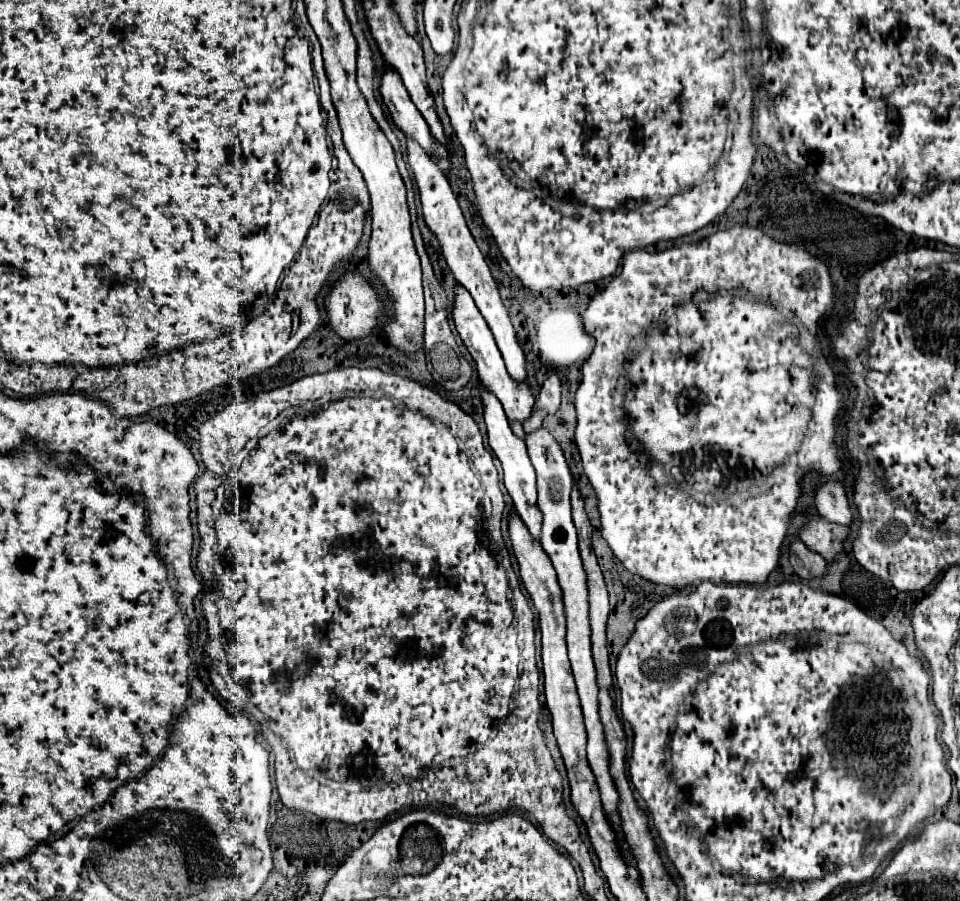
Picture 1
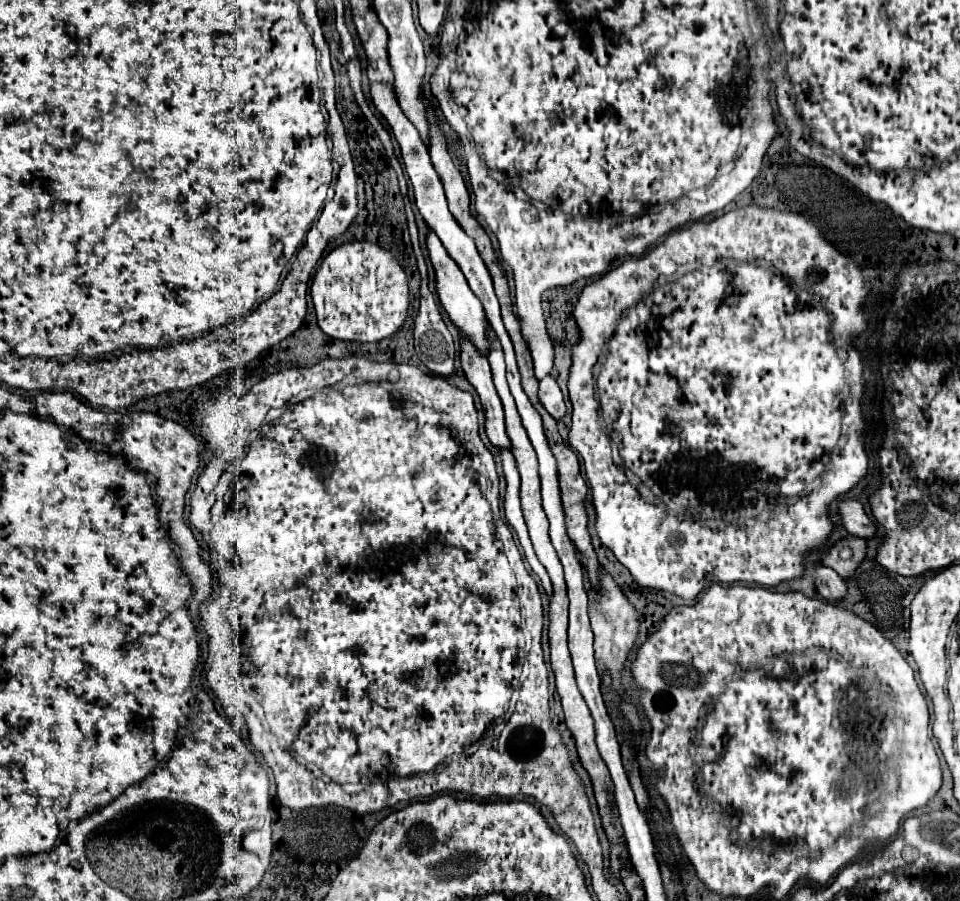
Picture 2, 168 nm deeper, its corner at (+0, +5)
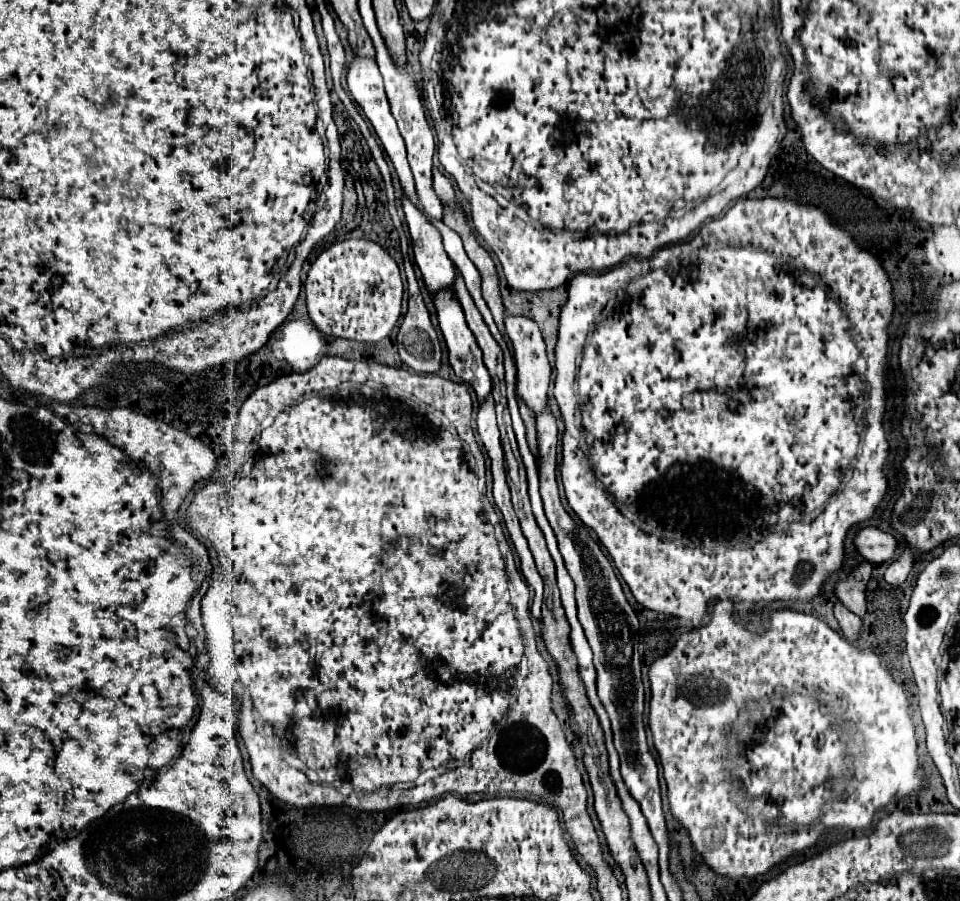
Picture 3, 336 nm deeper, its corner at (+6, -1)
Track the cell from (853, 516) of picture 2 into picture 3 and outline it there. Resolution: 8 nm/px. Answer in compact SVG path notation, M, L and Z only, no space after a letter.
M865 527L859 529L855 545L869 563L885 563L895 557L899 541L891 533L885 533L877 527Z

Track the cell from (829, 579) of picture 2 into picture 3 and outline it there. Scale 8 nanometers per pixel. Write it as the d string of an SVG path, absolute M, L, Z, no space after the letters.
M841 601L835 603L835 617L837 617L839 625L841 625L843 635L845 635L849 641L855 641L855 639L859 637L859 633L861 633L861 627L863 627L861 619L859 619L855 613L851 613Z

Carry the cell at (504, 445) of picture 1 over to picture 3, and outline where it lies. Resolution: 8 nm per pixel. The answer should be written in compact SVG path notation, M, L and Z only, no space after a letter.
M443 289L433 295L433 303L435 303L435 311L437 311L437 321L439 321L441 333L445 337L447 351L449 351L449 363L451 363L455 375L461 377L465 383L469 383L475 389L479 401L487 399L491 395L491 377L487 373L487 367L483 365L483 355L479 353L479 345L475 345L475 335L471 333L471 329L465 323L463 309L461 309L457 297L453 297L451 289L447 289L447 291Z

